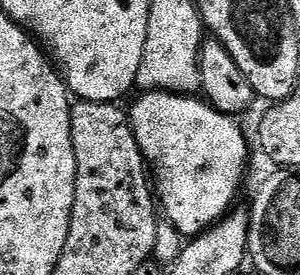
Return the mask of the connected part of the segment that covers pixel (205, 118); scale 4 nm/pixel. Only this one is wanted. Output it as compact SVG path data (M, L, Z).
M146 90L141 95L142 97L128 108L130 129L134 131L143 160L152 169L157 203L165 219L179 236L183 238L200 236L225 220L235 207L234 199L242 188L242 179L246 176L246 159L250 156L246 136L235 117L224 115L197 95L165 90Z

